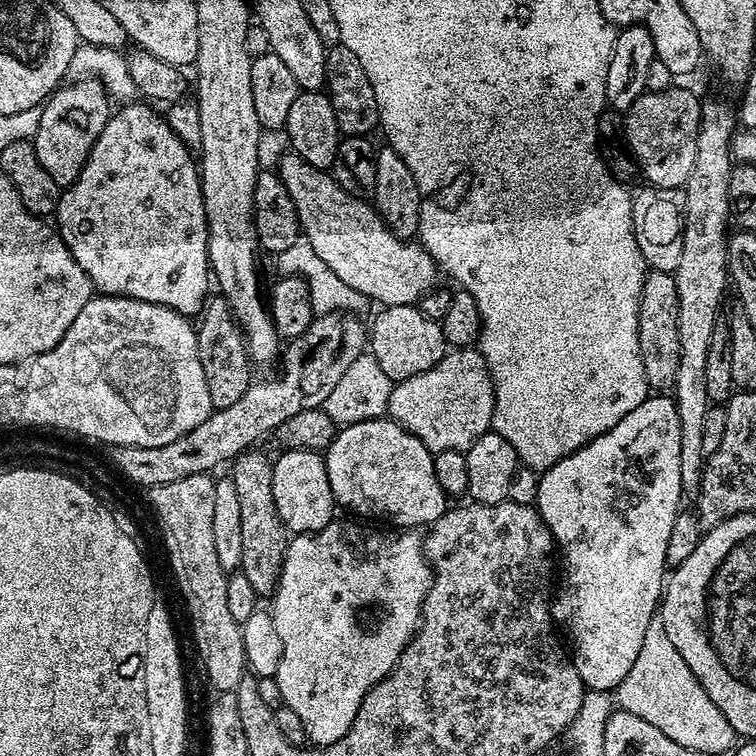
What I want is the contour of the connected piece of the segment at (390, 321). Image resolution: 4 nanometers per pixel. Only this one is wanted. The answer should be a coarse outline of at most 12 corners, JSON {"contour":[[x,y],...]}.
{"contour":[[384,306],[370,355],[394,382],[438,366],[439,319]]}

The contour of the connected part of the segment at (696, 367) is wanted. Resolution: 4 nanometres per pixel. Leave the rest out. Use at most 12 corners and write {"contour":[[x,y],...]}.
{"contour":[[700,105],[678,286],[682,486],[706,463],[706,353],[721,319],[738,116]]}

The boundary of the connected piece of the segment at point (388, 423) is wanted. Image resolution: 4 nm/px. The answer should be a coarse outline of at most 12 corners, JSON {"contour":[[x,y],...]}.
{"contour":[[390,418],[345,425],[324,457],[353,515],[430,526],[434,454]]}

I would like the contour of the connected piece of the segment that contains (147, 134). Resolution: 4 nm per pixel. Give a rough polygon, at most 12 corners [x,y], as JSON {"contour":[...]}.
{"contour":[[111,113],[54,213],[106,296],[209,299],[193,153]]}

